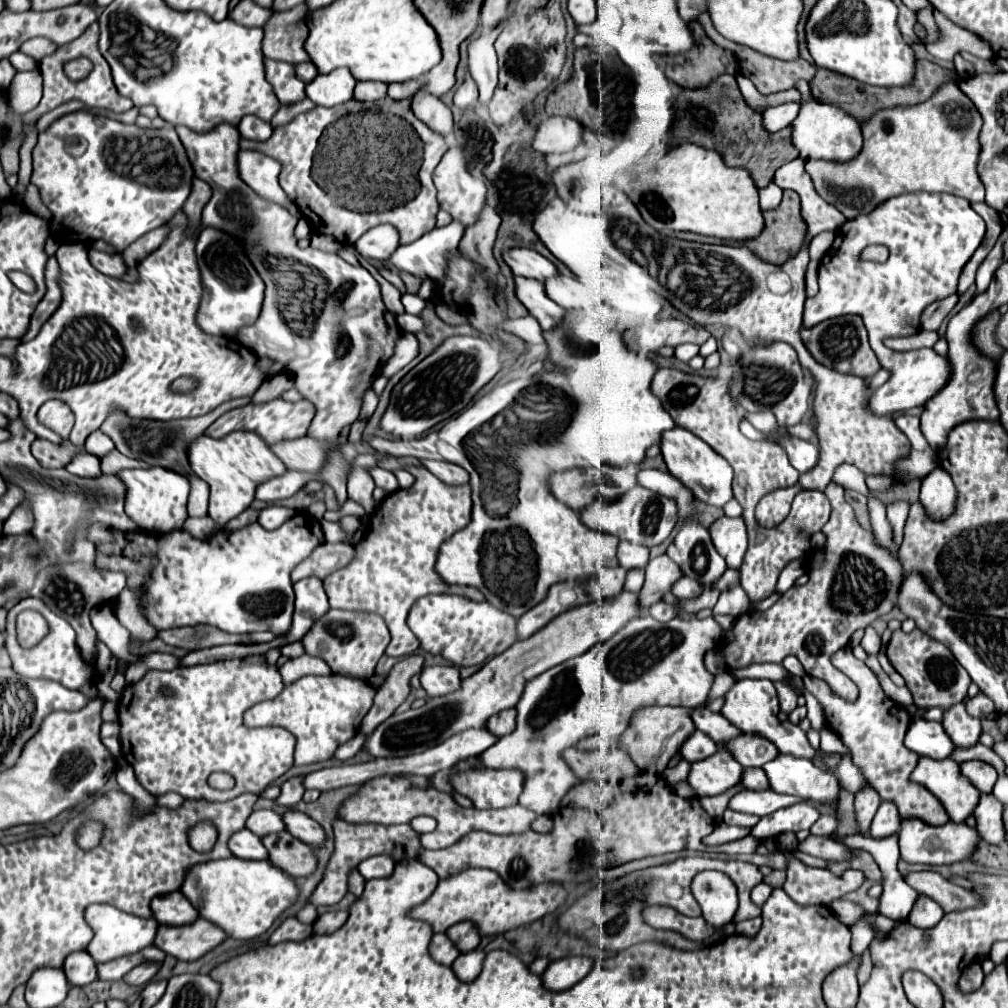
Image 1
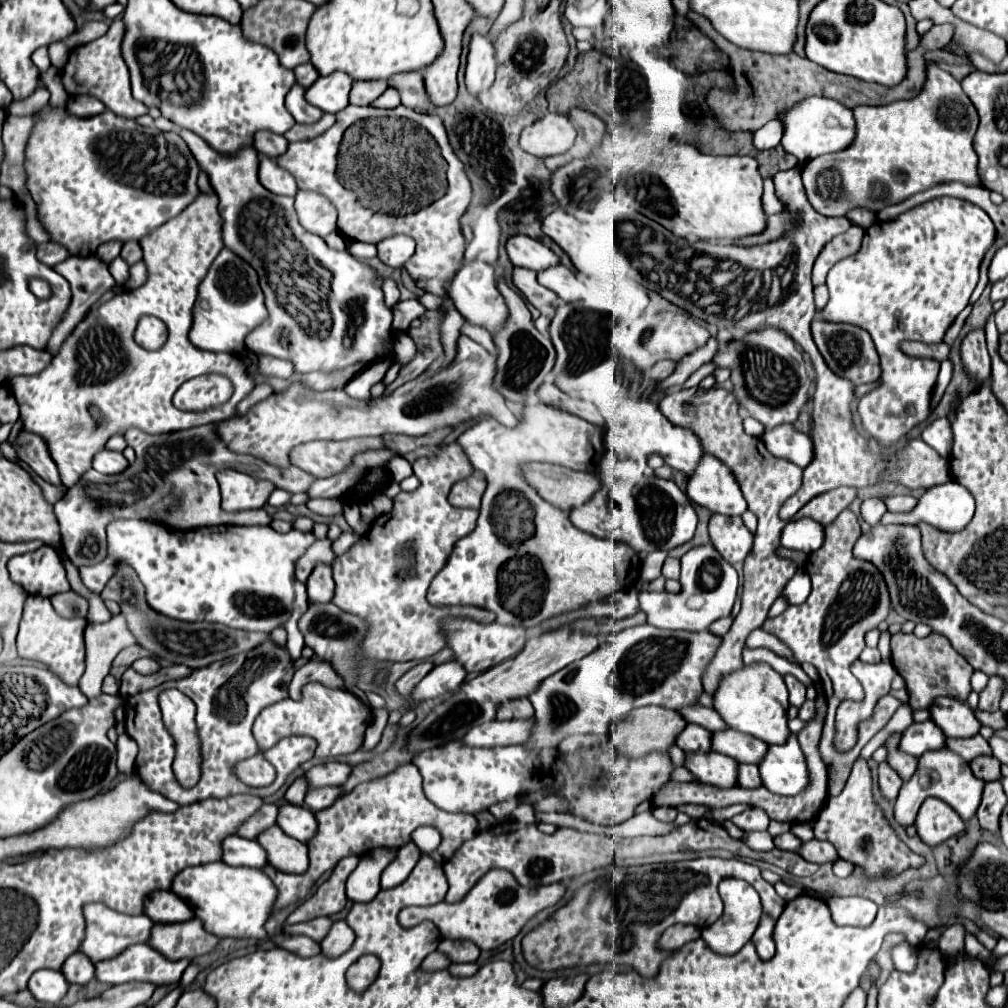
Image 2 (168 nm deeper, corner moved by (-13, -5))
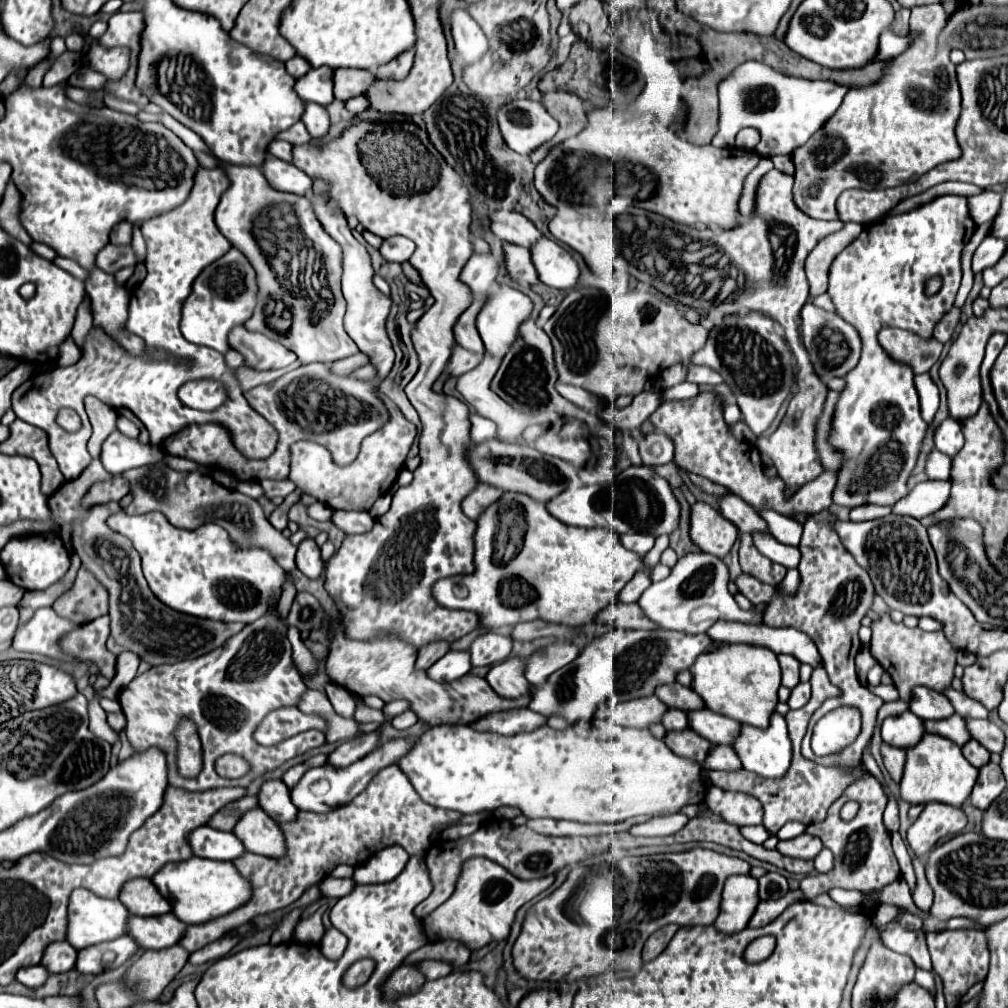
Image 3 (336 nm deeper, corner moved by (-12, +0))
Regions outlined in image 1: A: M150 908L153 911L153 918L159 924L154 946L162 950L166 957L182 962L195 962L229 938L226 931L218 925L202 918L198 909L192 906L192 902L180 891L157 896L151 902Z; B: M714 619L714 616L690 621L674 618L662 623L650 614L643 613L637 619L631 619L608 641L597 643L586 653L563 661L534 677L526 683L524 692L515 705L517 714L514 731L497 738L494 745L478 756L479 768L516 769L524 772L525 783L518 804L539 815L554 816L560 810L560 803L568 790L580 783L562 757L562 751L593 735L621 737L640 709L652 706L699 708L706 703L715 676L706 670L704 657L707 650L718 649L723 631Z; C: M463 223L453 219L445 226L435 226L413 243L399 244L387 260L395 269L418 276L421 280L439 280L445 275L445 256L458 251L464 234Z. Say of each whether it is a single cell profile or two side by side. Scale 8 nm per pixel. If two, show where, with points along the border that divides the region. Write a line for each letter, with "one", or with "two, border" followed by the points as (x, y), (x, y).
A: two, border (200, 916), (189, 924), (159, 925)
B: one
C: one

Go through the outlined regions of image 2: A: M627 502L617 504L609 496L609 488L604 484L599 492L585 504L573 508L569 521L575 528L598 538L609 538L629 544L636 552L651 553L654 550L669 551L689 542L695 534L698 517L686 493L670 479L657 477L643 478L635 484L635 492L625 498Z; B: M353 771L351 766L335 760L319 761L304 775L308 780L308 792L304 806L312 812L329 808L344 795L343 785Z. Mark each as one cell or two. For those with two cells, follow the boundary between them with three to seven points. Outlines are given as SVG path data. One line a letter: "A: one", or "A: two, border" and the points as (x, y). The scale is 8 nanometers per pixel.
A: one
B: two, border (342, 785), (325, 786), (308, 787)

